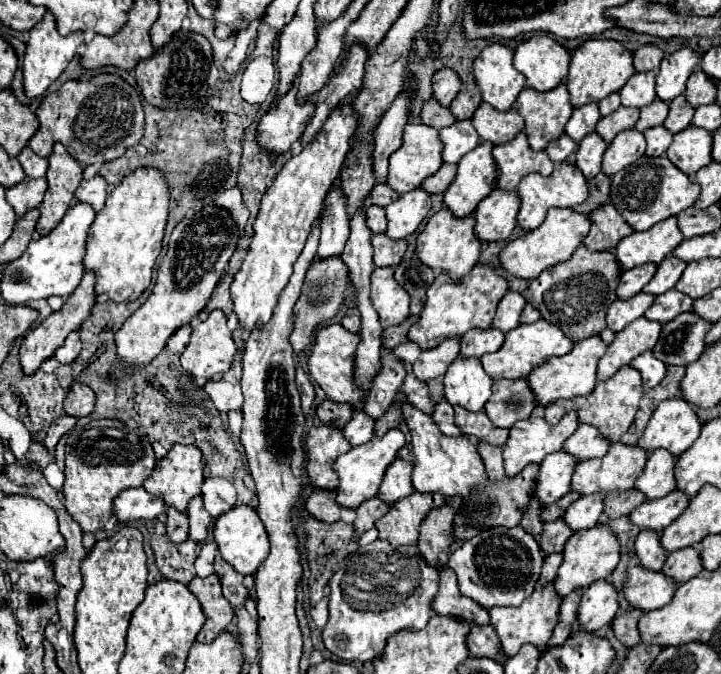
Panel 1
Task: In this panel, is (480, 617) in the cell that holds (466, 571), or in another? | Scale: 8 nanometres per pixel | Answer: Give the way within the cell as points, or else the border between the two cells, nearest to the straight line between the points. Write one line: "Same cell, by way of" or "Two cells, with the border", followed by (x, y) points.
Two cells, with the border (448, 565), (456, 574), (459, 590), (489, 611)

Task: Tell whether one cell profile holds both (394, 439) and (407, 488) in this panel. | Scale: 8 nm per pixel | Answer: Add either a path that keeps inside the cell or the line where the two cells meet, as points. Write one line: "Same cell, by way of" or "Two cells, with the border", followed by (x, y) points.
Two cells, with the border (378, 495), (380, 485), (382, 484), (383, 478), (386, 476), (387, 468), (390, 468), (390, 465), (394, 463), (394, 461), (398, 458)

